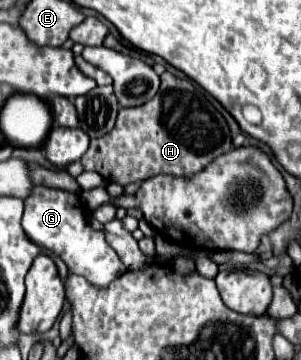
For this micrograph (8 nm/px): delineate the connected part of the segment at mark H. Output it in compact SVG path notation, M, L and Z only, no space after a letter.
M168 71L160 79L160 91L154 99L146 101L146 105L120 109L114 129L90 141L90 149L80 159L84 171L96 171L104 181L126 187L160 173L176 177L196 175L216 157L232 149L228 123L208 101L200 85Z

